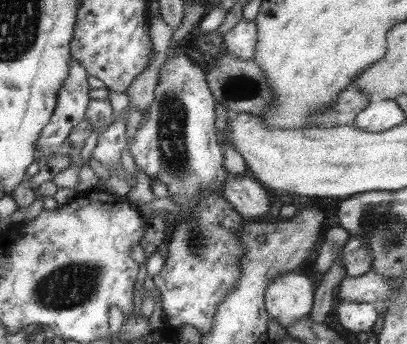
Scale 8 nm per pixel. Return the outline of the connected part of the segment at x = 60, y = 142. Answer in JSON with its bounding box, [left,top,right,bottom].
[36,58,91,166]

